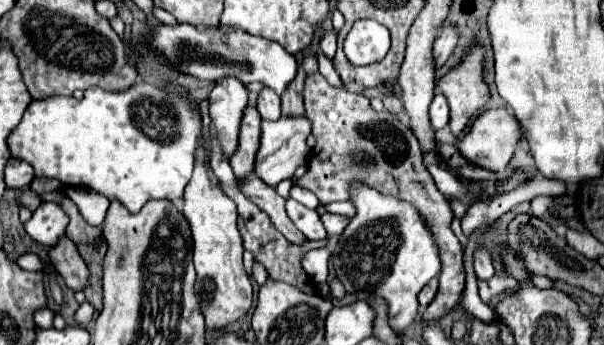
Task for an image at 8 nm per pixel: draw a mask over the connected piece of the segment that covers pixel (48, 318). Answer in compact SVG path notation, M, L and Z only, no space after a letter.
M40 309L34 317L36 317L34 321L36 321L38 327L50 329L50 327L52 327L52 321L54 321L54 311L50 311L50 309Z

